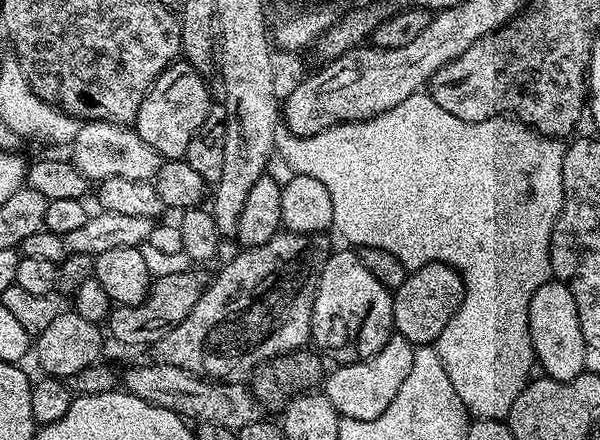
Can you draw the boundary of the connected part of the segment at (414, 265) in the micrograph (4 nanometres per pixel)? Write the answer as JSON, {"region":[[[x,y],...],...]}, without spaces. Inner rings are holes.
{"region":[[[417,93],[406,97],[402,105],[394,105],[394,109],[376,115],[372,119],[366,119],[362,123],[339,123],[337,127],[331,127],[317,135],[284,133],[276,141],[276,151],[279,158],[280,155],[284,158],[285,165],[290,169],[289,172],[309,175],[314,177],[314,181],[322,181],[322,185],[326,185],[326,190],[330,193],[330,201],[334,201],[332,227],[340,230],[341,237],[348,242],[345,244],[355,245],[357,248],[384,249],[398,257],[408,273],[418,270],[422,265],[445,263],[453,267],[462,277],[464,282],[462,305],[454,313],[454,317],[450,317],[446,329],[442,329],[434,346],[438,357],[442,357],[442,366],[445,367],[450,382],[454,384],[458,397],[462,397],[464,408],[467,409],[469,416],[477,419],[502,420],[507,420],[510,405],[514,405],[514,397],[518,397],[518,393],[522,393],[522,389],[529,383],[530,376],[533,374],[531,373],[532,367],[534,371],[528,306],[540,286],[553,278],[552,262],[548,250],[552,240],[552,230],[564,204],[564,182],[562,181],[564,148],[565,144],[559,138],[545,137],[515,117],[487,119],[477,123],[462,121],[446,113],[446,109],[442,109],[442,105],[434,102],[431,94],[428,93]]]}

